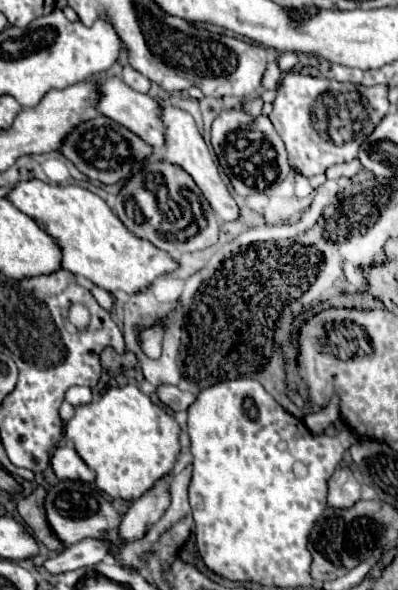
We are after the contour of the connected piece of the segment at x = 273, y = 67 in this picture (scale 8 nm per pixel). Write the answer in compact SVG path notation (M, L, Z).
M274 57L274 59L268 63L268 69L266 69L266 79L268 79L270 85L262 85L262 87L264 87L264 89L276 89L278 83L280 83L280 77L282 77L282 71L280 71L278 61L276 61L276 57Z

